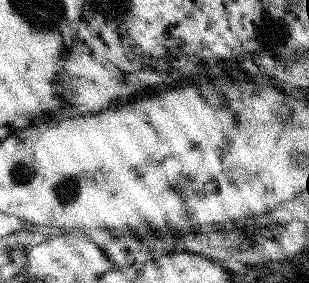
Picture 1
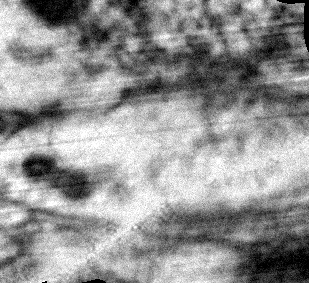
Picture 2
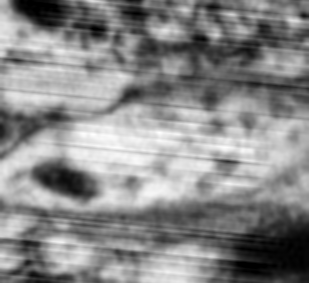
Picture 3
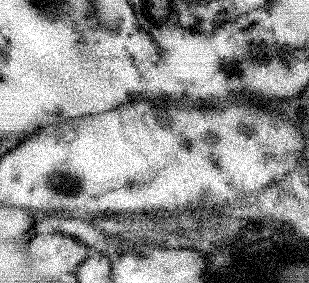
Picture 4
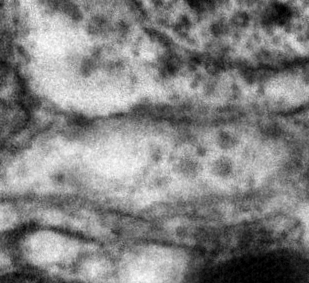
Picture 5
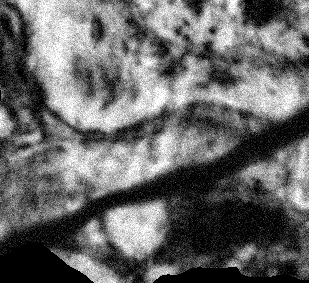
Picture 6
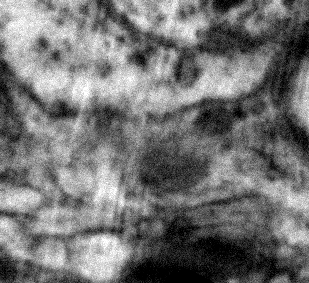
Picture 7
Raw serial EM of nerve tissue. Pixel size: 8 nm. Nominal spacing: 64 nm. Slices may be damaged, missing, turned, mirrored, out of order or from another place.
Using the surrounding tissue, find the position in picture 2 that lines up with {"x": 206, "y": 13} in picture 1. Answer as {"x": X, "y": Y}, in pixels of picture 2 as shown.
{"x": 219, "y": 12}

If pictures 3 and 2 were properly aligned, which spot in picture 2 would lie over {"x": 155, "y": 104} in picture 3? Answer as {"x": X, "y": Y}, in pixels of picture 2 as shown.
{"x": 151, "y": 111}

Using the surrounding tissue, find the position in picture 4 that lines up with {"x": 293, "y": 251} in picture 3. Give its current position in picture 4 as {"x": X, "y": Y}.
{"x": 288, "y": 266}

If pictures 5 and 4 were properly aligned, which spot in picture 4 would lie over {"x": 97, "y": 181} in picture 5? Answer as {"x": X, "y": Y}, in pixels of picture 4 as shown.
{"x": 89, "y": 184}

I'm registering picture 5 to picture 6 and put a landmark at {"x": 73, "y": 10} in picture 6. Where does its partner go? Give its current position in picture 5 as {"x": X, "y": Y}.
{"x": 71, "y": 9}

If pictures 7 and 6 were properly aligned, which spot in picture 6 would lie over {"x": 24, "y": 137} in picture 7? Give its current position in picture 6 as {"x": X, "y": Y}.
{"x": 58, "y": 149}

